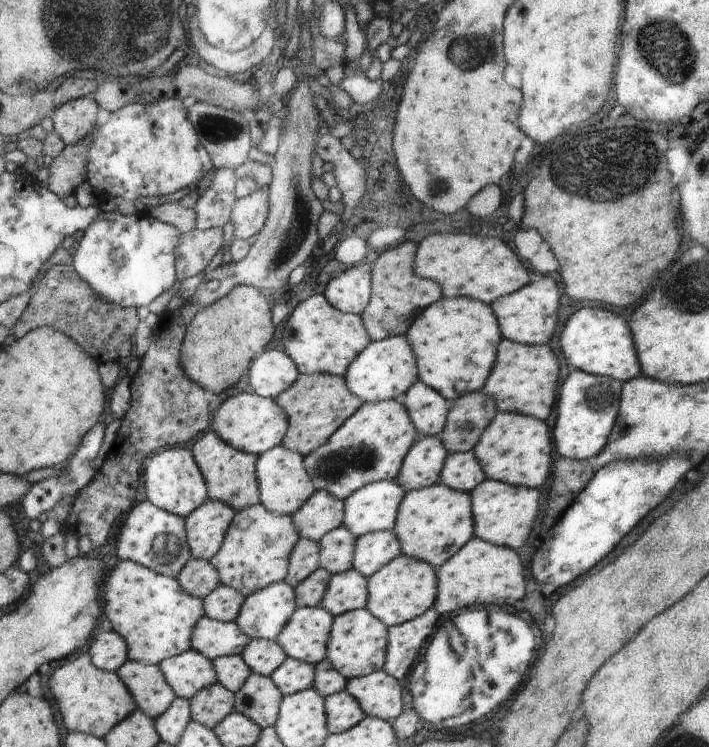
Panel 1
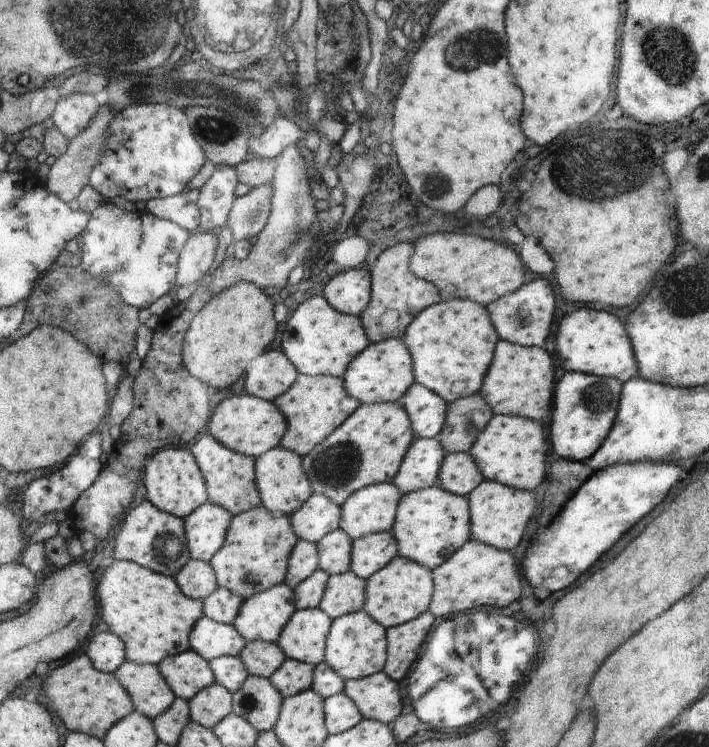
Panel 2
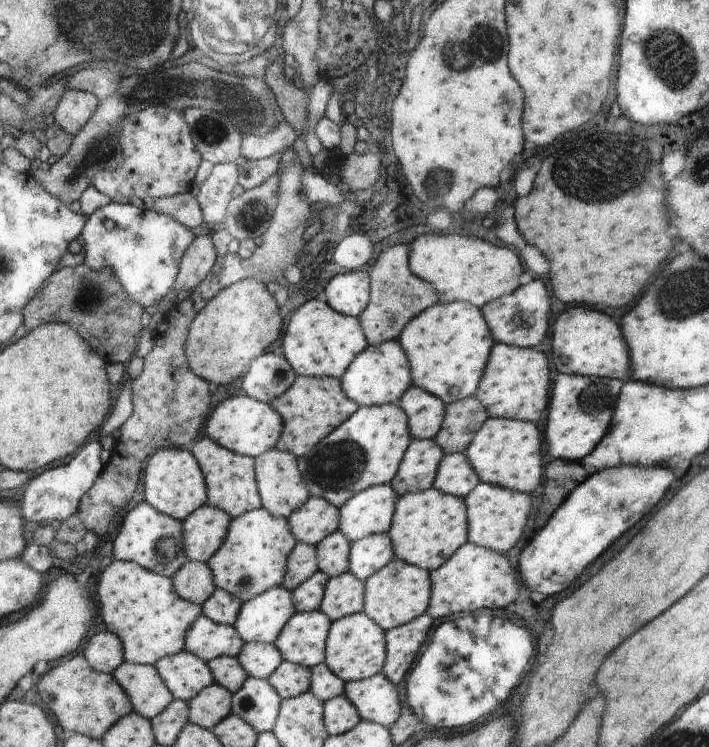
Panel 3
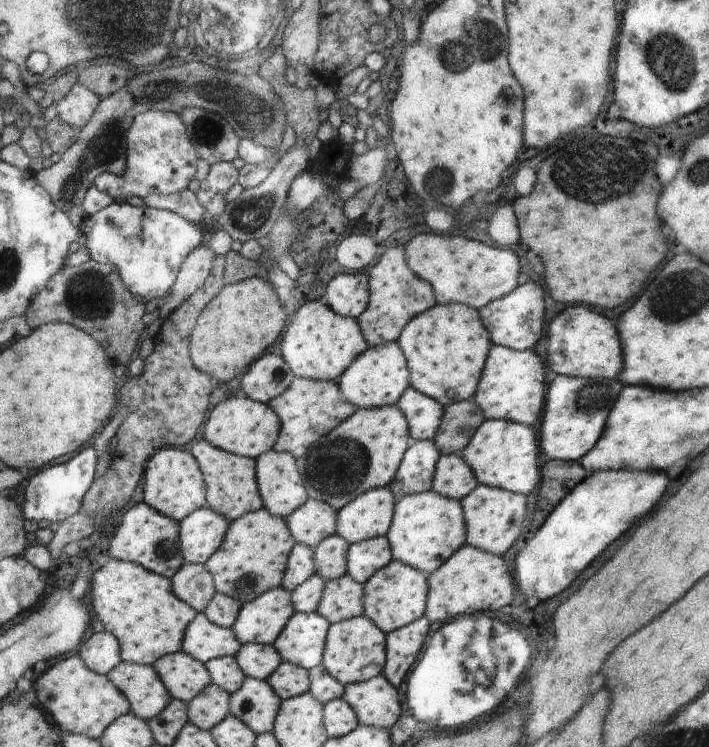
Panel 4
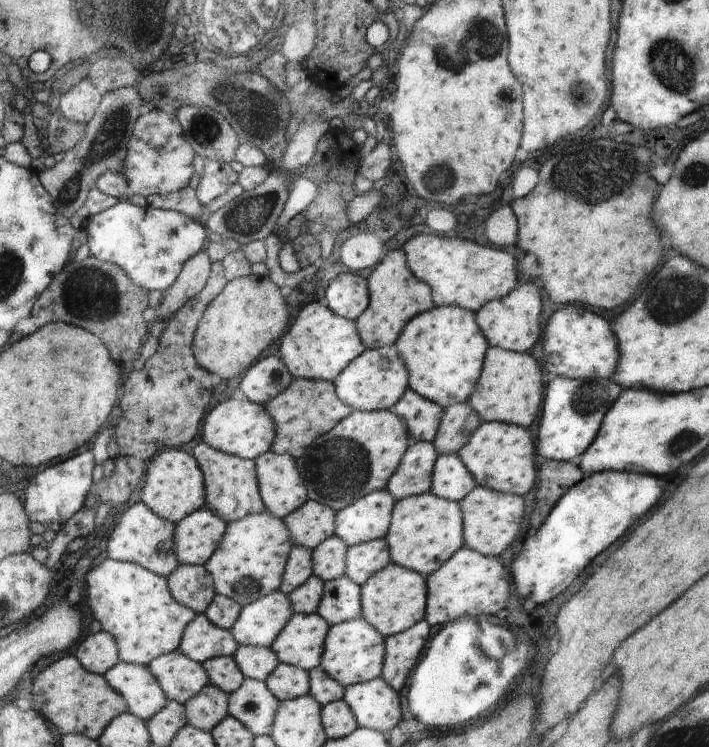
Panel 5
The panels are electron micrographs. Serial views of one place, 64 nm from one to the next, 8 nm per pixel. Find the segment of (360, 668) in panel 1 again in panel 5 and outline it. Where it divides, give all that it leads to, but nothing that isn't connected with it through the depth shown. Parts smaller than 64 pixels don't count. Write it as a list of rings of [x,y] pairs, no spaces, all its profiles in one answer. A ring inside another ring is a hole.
[[[363,616],[331,625],[323,653],[324,668],[322,670],[343,687],[374,680],[376,676],[382,674],[382,664],[386,664],[384,638]]]

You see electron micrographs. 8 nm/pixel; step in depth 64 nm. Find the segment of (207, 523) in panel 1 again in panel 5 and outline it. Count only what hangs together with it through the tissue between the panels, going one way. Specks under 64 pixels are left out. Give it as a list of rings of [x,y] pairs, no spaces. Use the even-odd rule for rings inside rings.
[[[208,507],[178,523],[176,552],[182,565],[207,566],[223,545],[229,522]]]

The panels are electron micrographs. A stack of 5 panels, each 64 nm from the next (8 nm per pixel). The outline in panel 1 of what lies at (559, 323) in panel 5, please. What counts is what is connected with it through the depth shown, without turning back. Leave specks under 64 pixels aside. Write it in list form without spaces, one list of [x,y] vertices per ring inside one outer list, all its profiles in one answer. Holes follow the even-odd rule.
[[[580,308],[574,312],[560,336],[561,356],[566,359],[571,370],[578,369],[584,372],[607,376],[620,382],[628,382],[642,374],[640,362],[636,356],[636,347],[632,332],[628,324],[608,310],[596,310],[596,308]]]

